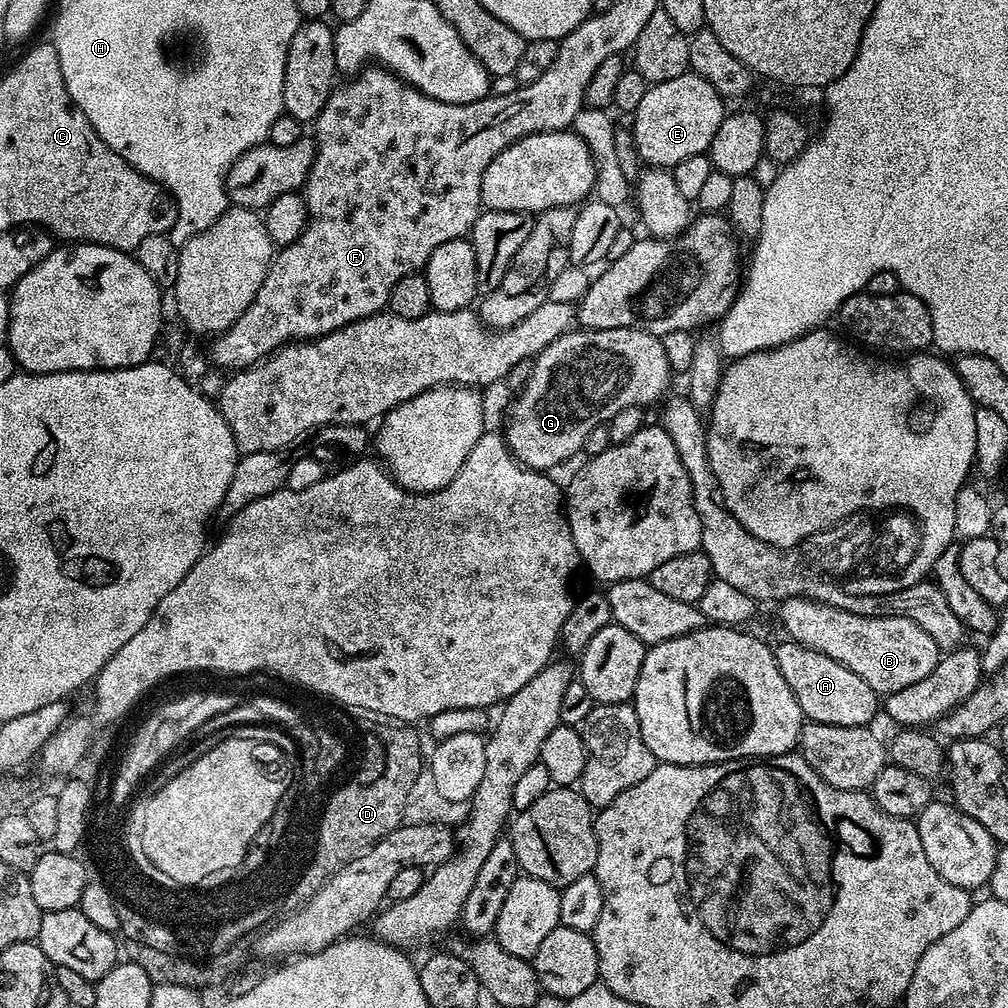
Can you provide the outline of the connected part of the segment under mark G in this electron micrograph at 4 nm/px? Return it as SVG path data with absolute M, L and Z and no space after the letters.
M577 327L575 330L569 330L560 335L557 340L550 342L550 346L546 346L546 350L542 350L532 360L533 369L530 372L529 380L524 388L515 393L516 401L508 408L508 417L504 420L504 428L502 427L502 435L508 448L512 452L512 456L526 468L534 468L537 470L552 470L548 468L556 468L559 464L564 464L571 458L575 452L579 453L583 449L586 442L586 434L590 434L590 430L594 430L599 424L608 424L620 410L627 407L652 406L652 403L663 401L668 388L668 376L670 377L670 369L666 362L666 350L664 349L664 341L661 337L655 336L652 332L647 332L641 328L615 328L614 330L594 330L593 328Z

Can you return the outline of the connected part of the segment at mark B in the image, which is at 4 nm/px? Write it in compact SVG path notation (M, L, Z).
M802 596L781 600L778 608L780 624L788 631L787 639L805 644L810 650L818 650L826 654L826 658L834 658L834 662L842 662L842 666L854 670L854 674L878 694L897 692L913 682L922 682L922 678L938 666L942 655L934 638L930 638L922 626L910 622L910 618L862 618L862 614L850 614L822 602L805 600Z

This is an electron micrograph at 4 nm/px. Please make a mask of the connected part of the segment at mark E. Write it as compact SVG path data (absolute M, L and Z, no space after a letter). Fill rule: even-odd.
M689 71L678 78L670 78L670 82L649 87L646 98L642 98L638 110L631 117L630 131L645 165L671 170L678 162L686 162L686 158L707 153L725 115L724 97L710 86L710 82L706 82L706 78Z

